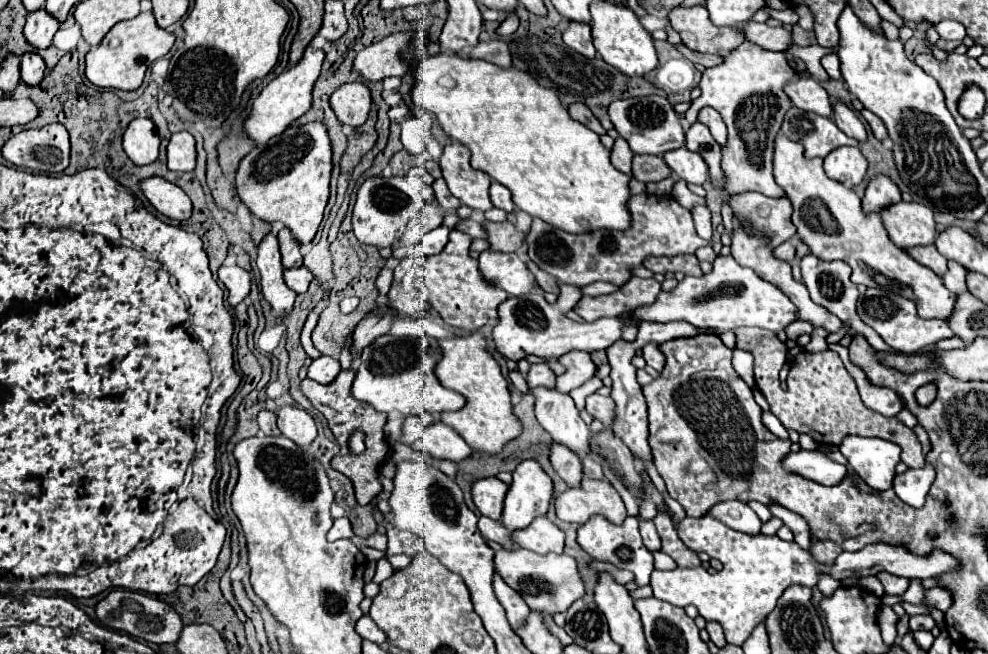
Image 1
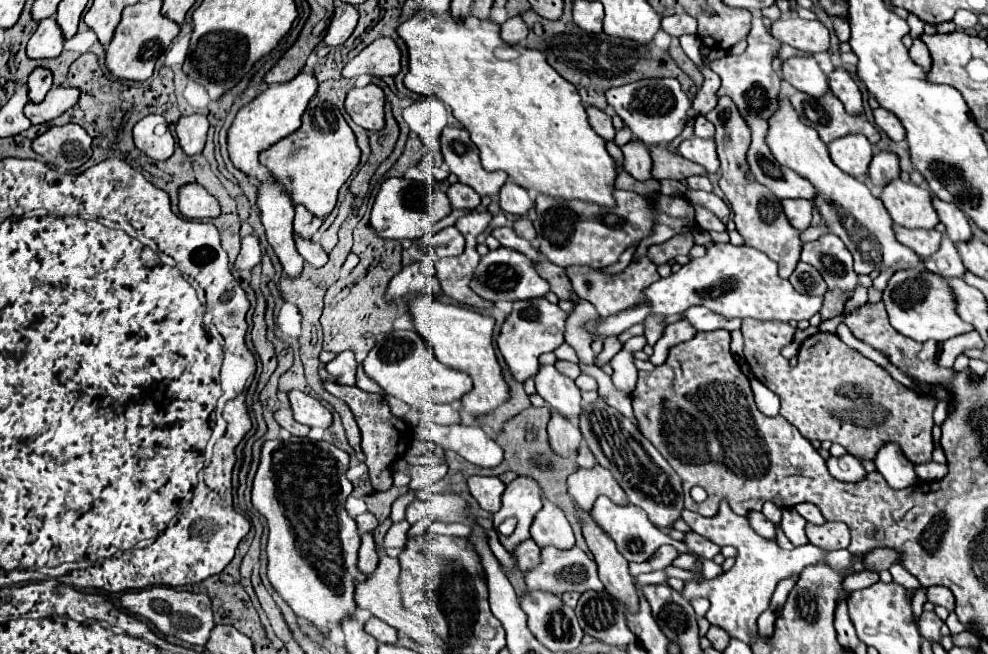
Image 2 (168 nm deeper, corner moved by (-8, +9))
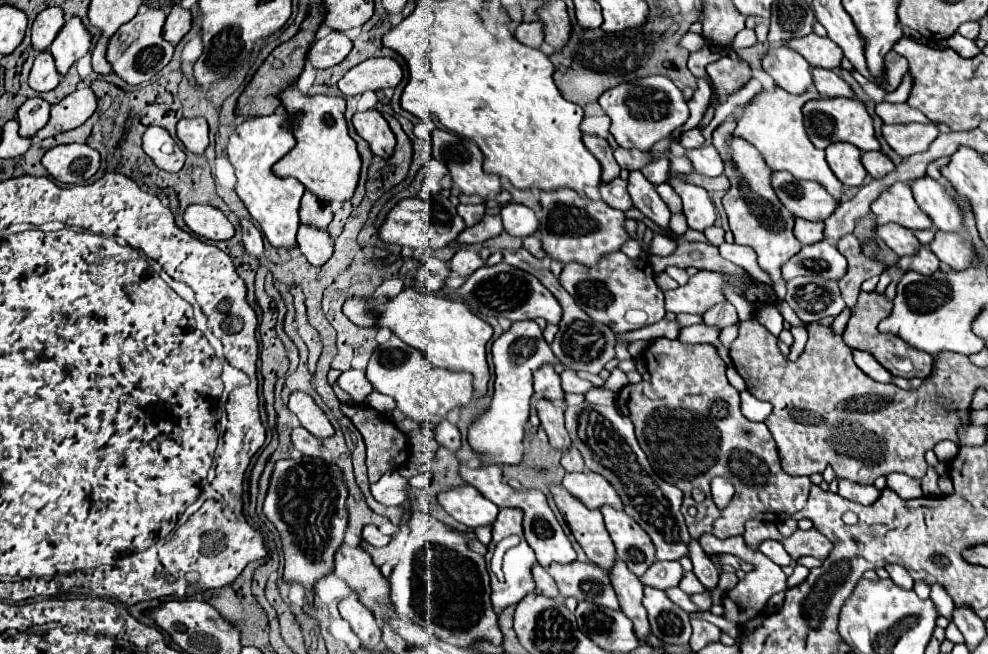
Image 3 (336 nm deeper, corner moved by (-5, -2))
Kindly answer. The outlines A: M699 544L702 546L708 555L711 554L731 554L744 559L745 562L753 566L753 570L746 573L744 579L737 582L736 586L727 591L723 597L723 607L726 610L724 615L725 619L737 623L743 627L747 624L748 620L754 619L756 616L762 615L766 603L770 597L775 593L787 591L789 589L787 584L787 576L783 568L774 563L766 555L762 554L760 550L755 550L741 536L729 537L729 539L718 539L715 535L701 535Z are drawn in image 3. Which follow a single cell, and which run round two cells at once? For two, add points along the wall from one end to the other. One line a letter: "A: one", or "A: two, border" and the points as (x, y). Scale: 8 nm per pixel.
A: one

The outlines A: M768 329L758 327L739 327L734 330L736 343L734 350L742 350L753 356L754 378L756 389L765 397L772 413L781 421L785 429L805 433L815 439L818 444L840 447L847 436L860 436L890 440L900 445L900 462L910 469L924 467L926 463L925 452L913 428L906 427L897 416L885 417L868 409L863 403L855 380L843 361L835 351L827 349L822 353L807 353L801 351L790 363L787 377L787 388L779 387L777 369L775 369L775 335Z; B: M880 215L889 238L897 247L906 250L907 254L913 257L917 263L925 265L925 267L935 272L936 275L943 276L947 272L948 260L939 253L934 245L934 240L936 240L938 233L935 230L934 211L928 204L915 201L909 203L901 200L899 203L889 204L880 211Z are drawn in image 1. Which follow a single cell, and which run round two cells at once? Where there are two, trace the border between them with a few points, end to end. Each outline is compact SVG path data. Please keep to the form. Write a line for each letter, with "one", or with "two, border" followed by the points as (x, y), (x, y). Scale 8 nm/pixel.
A: one
B: two, border (933, 243), (911, 246), (905, 249)

